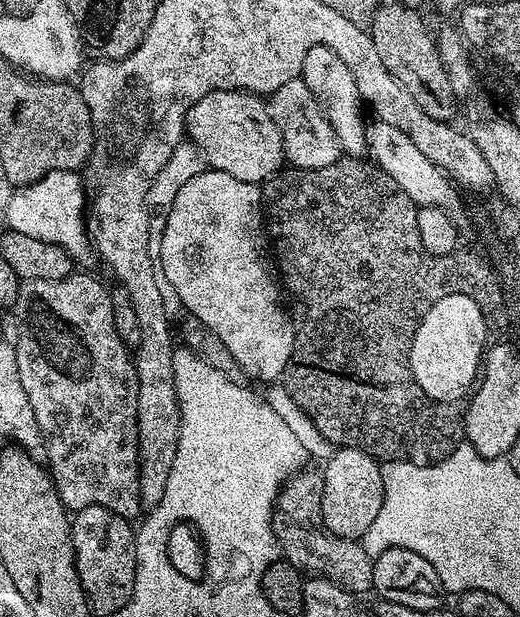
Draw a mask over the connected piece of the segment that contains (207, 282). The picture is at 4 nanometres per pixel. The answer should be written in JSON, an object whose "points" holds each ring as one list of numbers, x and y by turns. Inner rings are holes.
{"points":[[206,169,202,173,198,173,198,177,190,177,190,181,186,181,186,185,182,185,178,197,174,197,170,217,166,217,162,245,158,248,158,267,162,272,163,282,167,286,168,283,172,286,173,293,180,298,181,305,188,310,187,314,196,319,208,331,216,334,218,341,222,341,222,345,226,345,226,349,230,351,230,357,243,369,249,380,262,379,262,381,268,381,276,376,276,371,284,366,286,349,292,337,292,333,286,328,288,321,284,319,284,315,278,314,280,303,276,303,276,287,273,285,272,279,268,279,268,267,264,267,264,255,260,255,260,231,265,225,266,219,262,214,262,191,257,184,238,181,238,177,230,177,230,173]]}

